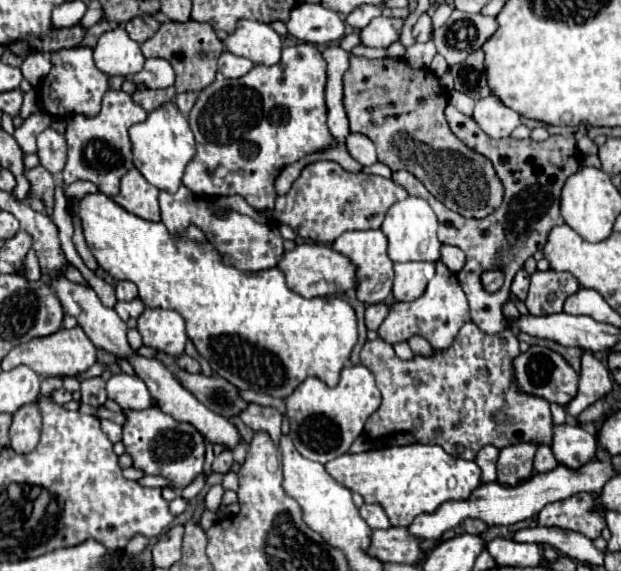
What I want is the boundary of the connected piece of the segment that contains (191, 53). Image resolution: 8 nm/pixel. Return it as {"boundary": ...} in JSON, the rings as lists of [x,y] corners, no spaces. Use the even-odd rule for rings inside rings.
{"boundary":[[[195,20],[165,22],[165,24],[161,24],[161,30],[157,30],[157,34],[153,34],[141,46],[141,50],[143,50],[145,58],[165,58],[165,60],[169,60],[175,74],[177,74],[177,80],[171,88],[165,88],[165,90],[137,90],[133,94],[133,100],[139,106],[143,106],[145,110],[151,112],[157,106],[173,100],[181,92],[201,92],[203,88],[207,88],[215,80],[217,58],[223,52],[223,42],[217,38],[215,30],[205,22],[195,22]]]}

